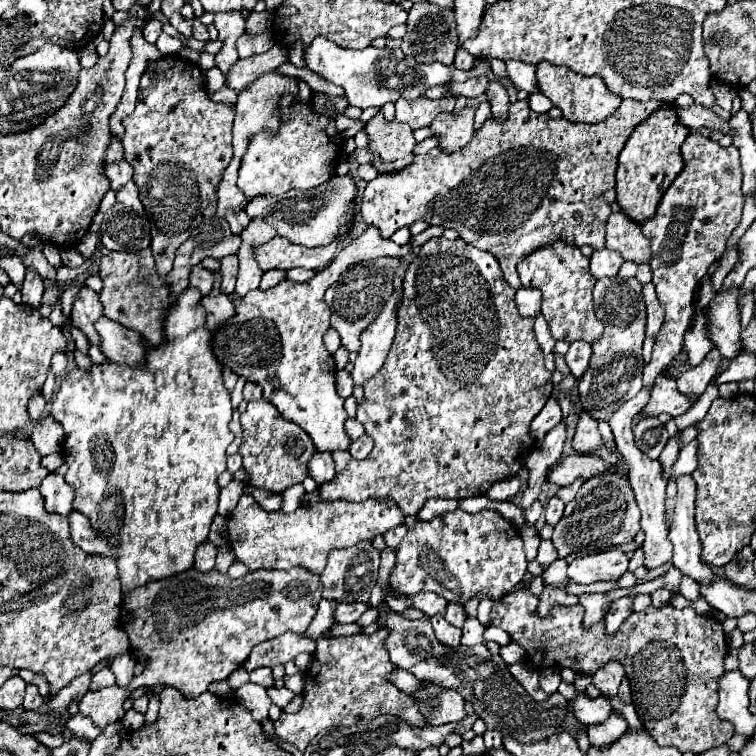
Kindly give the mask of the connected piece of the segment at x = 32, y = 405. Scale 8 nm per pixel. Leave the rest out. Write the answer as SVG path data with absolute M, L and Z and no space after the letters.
M35 395L35 397L31 397L27 409L29 409L29 417L33 419L33 423L37 423L37 421L43 417L45 409L47 409L47 403L45 403L43 395Z

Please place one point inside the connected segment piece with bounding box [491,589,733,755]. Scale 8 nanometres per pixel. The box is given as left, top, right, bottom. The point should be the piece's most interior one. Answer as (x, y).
(673, 658)

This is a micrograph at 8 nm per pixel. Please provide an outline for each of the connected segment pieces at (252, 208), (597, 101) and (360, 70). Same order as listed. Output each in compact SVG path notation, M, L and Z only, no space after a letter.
M349 175L337 177L335 185L319 185L317 189L309 191L289 191L285 195L257 195L249 201L247 205L247 215L251 219L261 217L267 221L277 235L289 239L295 245L305 245L305 247L315 247L315 245L325 245L333 241L333 237L339 233L339 225L347 221L347 211L349 203L359 197L357 181Z
M547 61L537 65L537 81L539 81L539 91L545 93L545 97L549 97L553 105L563 111L563 117L573 123L599 123L607 119L619 107L621 101L603 85L599 77L583 77L567 67L557 67Z
M315 37L311 43L311 49L307 47L305 51L305 61L307 67L321 77L325 77L329 83L335 83L345 89L345 95L349 99L349 105L355 107L381 107L385 103L395 103L399 99L419 99L425 95L427 89L441 85L441 83L451 83L451 81L465 81L469 77L487 75L491 71L489 61L483 60L476 70L459 71L455 65L443 65L443 63L415 63L411 57L403 55L401 49L375 49L375 47L365 47L361 51L357 49L343 49L335 45L333 41L325 37Z

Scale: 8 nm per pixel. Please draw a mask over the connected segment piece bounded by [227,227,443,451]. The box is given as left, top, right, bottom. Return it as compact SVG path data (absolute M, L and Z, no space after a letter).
M367 227L335 255L331 265L317 271L317 275L309 281L281 281L267 291L253 289L245 297L237 297L235 293L229 295L235 305L235 315L229 317L227 323L227 327L233 329L233 373L249 377L249 381L261 385L265 399L273 403L283 417L289 417L289 421L301 425L301 429L305 429L305 433L313 439L317 451L349 447L349 437L343 431L347 413L343 399L335 391L335 363L323 345L323 335L329 329L331 315L323 303L325 289L333 285L347 267L359 261L383 255L403 257L413 251L413 245L423 245L427 239L441 233L441 227L429 227L407 245L397 245L391 239L383 239L379 229Z

